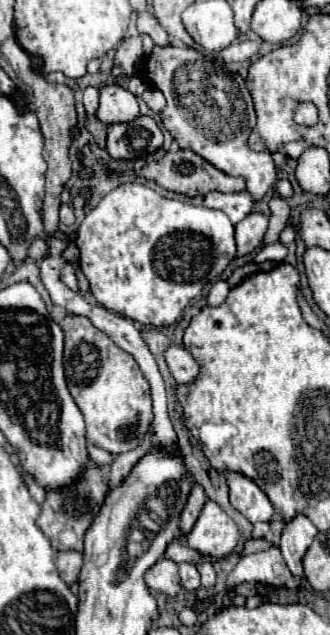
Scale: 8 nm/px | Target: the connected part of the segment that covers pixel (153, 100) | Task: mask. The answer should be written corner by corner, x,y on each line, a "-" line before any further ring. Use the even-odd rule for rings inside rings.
148,89
148,91
144,91
144,93
142,93
142,99
144,99
146,105
148,105
152,111
156,111
156,113
160,113
160,111
166,107
166,99
164,99
164,95
162,95
158,89

